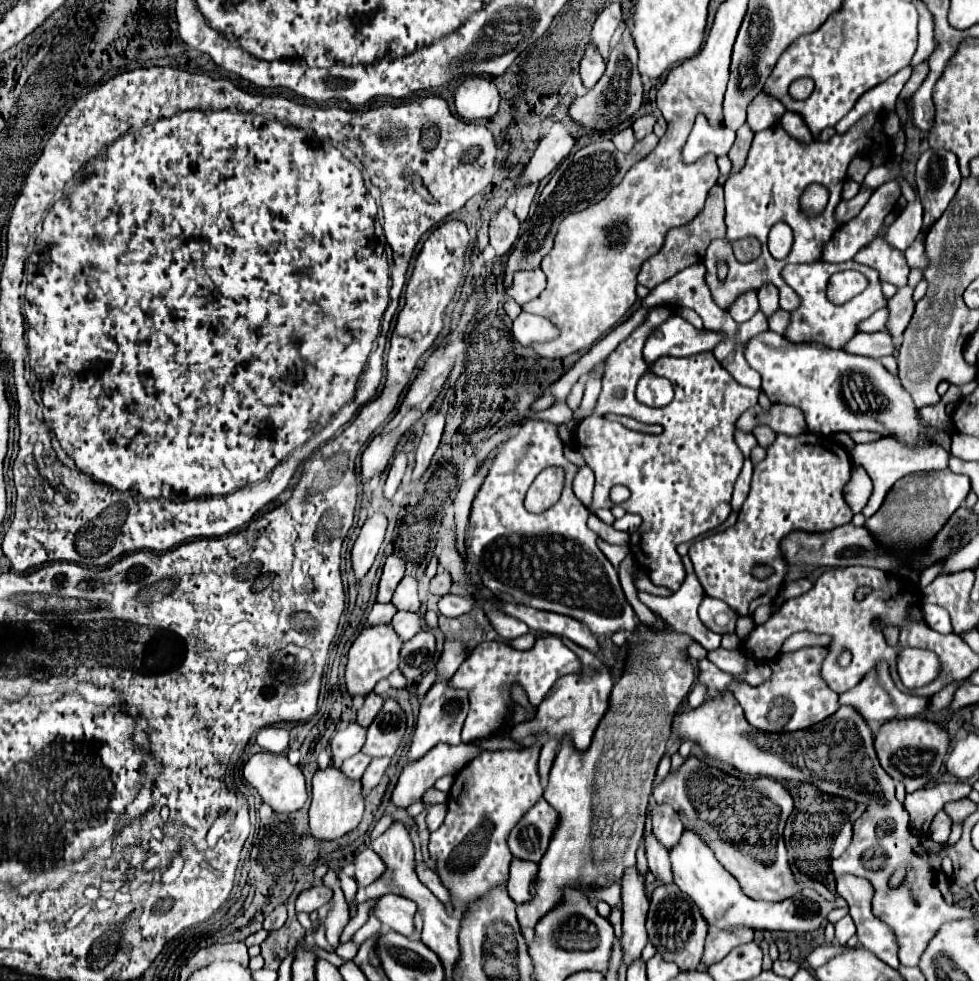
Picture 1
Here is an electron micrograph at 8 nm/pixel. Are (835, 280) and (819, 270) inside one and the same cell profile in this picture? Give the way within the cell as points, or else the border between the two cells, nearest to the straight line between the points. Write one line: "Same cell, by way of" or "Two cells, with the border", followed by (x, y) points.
Two cells, with the border (862, 275), (862, 273), (854, 270), (847, 270), (844, 272), (833, 274), (830, 277), (826, 289)

